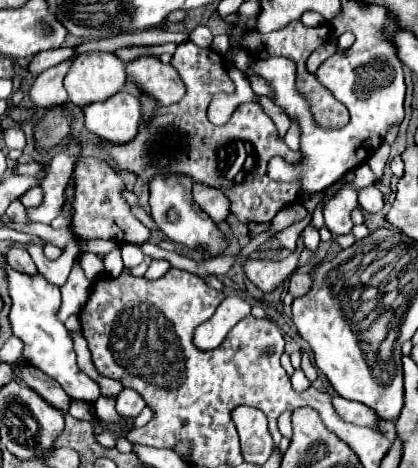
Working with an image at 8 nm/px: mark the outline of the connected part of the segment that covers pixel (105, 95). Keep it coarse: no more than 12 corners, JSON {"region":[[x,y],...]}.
{"region":[[83,53],[65,77],[77,107],[121,91],[115,53]]}

